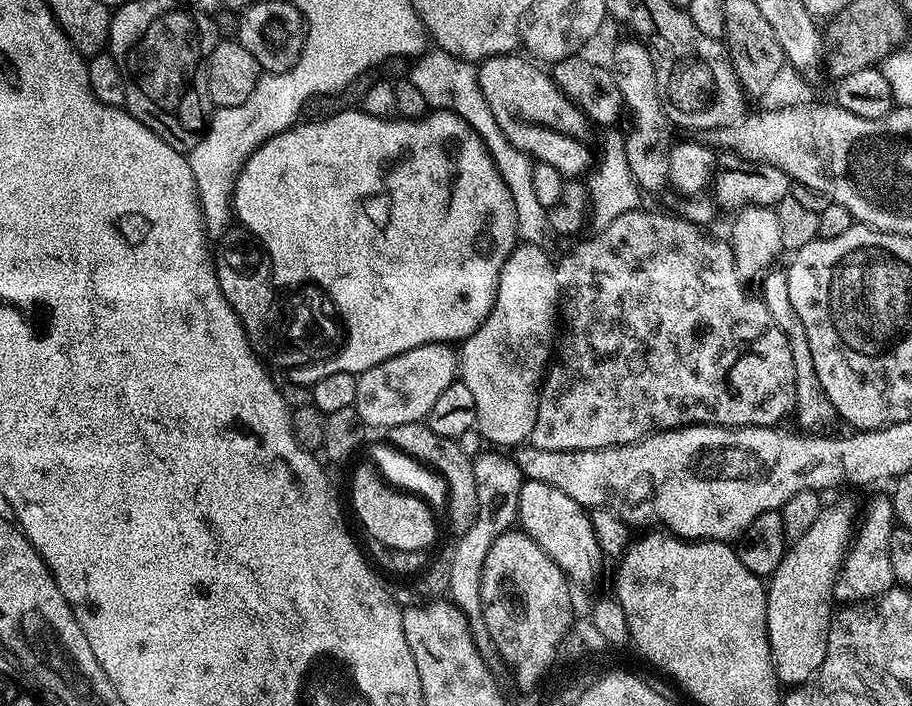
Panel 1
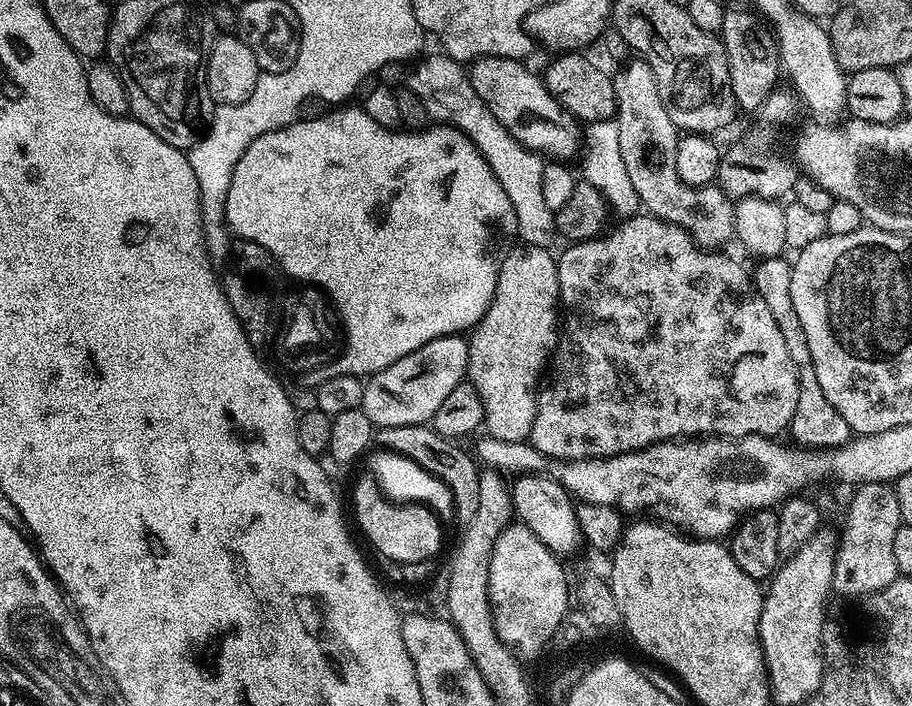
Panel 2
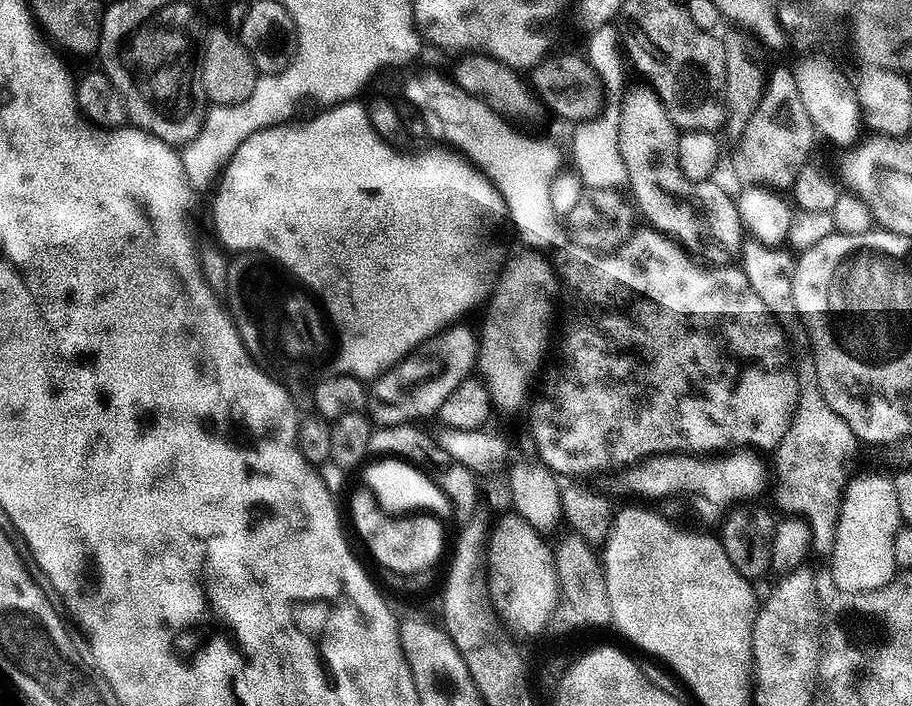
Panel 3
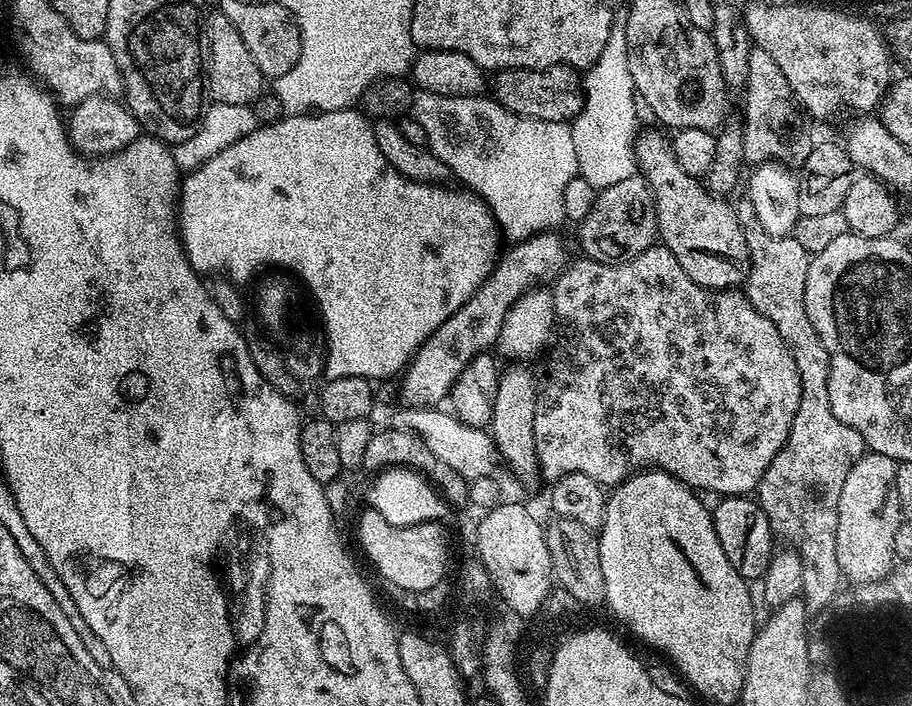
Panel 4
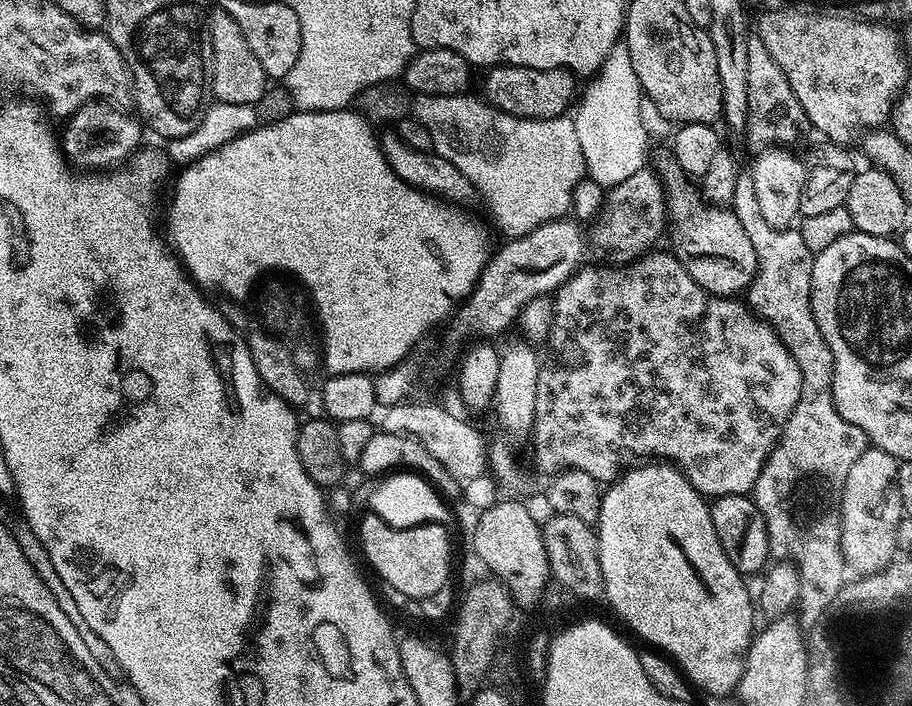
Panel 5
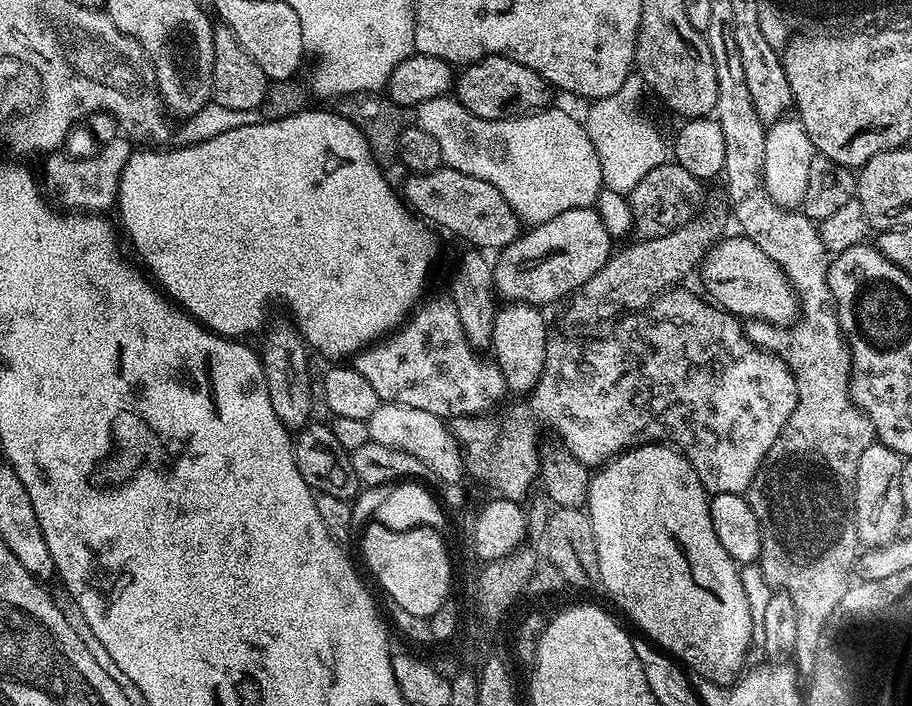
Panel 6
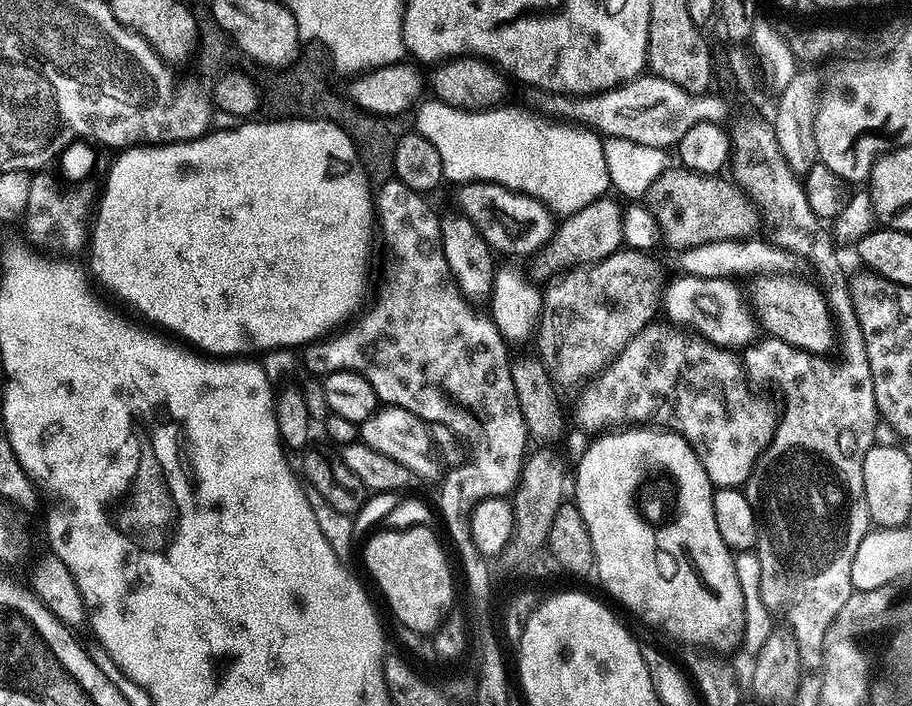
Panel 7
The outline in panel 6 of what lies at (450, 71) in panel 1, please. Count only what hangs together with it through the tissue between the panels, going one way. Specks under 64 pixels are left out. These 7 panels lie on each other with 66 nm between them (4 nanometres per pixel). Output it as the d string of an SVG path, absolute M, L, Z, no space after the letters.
M445 94L417 104L414 109L414 124L434 138L447 167L474 178L482 178L482 182L490 182L490 186L494 186L494 190L506 198L508 205L525 225L535 226L566 210L593 205L604 183L602 168L588 137L587 127L581 121L579 124L570 113L556 107L527 116L487 120L470 114L468 108L463 108L451 95Z

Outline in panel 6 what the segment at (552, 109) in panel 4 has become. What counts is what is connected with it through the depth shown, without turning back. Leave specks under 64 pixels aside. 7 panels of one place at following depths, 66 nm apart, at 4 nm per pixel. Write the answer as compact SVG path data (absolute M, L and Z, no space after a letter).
M483 56L480 60L473 60L471 64L465 64L459 69L454 80L454 99L463 108L468 108L470 114L487 120L499 120L503 116L527 116L547 109L553 103L552 95L553 89L538 73L522 66L522 62L514 62L505 56Z

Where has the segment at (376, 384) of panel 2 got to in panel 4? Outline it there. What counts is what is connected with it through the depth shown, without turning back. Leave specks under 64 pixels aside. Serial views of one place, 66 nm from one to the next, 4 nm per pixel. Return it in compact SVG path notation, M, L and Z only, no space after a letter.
M556 230L537 232L527 240L513 243L512 249L509 252L507 249L497 259L496 266L484 285L453 316L442 322L442 326L434 330L432 337L409 360L407 368L399 377L401 405L431 408L439 405L439 400L449 399L458 374L466 370L474 357L487 353L497 343L507 312L518 302L520 296L537 286L555 281L568 267L570 255L568 256L568 248L560 234Z

